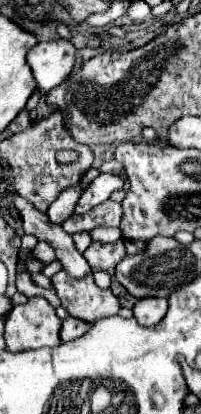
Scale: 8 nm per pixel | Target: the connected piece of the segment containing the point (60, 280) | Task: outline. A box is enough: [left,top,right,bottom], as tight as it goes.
[50,270,120,322]

